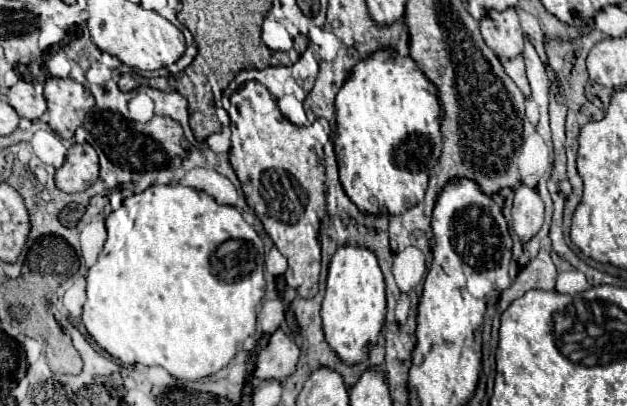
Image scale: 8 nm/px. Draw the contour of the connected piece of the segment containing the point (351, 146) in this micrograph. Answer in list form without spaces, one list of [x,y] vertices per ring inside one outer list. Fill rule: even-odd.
[[[373,51],[369,57],[361,59],[345,79],[341,91],[337,93],[335,99],[335,115],[337,115],[337,139],[334,140],[334,149],[337,153],[337,163],[339,163],[339,175],[341,175],[341,185],[347,193],[347,197],[365,213],[385,213],[385,215],[399,215],[407,211],[409,207],[417,205],[425,197],[427,181],[429,181],[429,171],[437,165],[437,159],[441,155],[441,103],[437,97],[437,85],[427,79],[427,75],[413,63],[413,59],[407,55],[399,55],[397,51]]]

